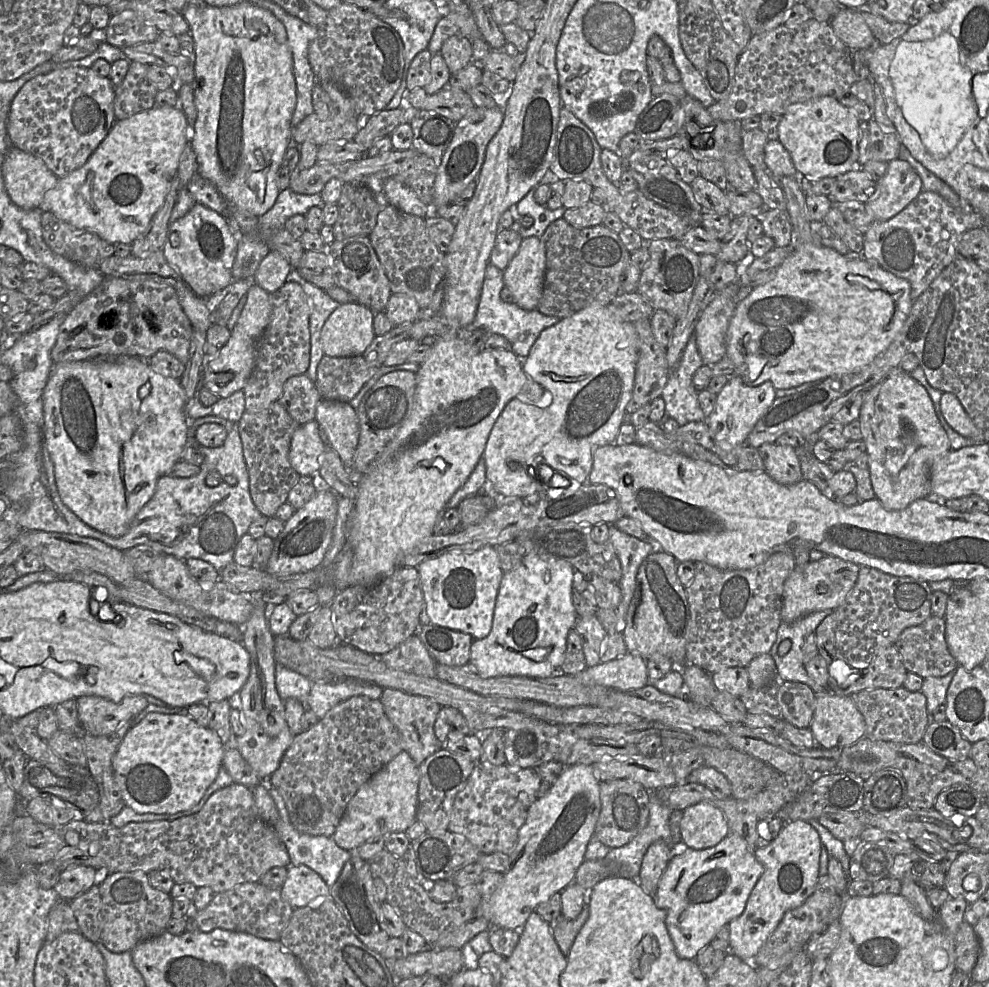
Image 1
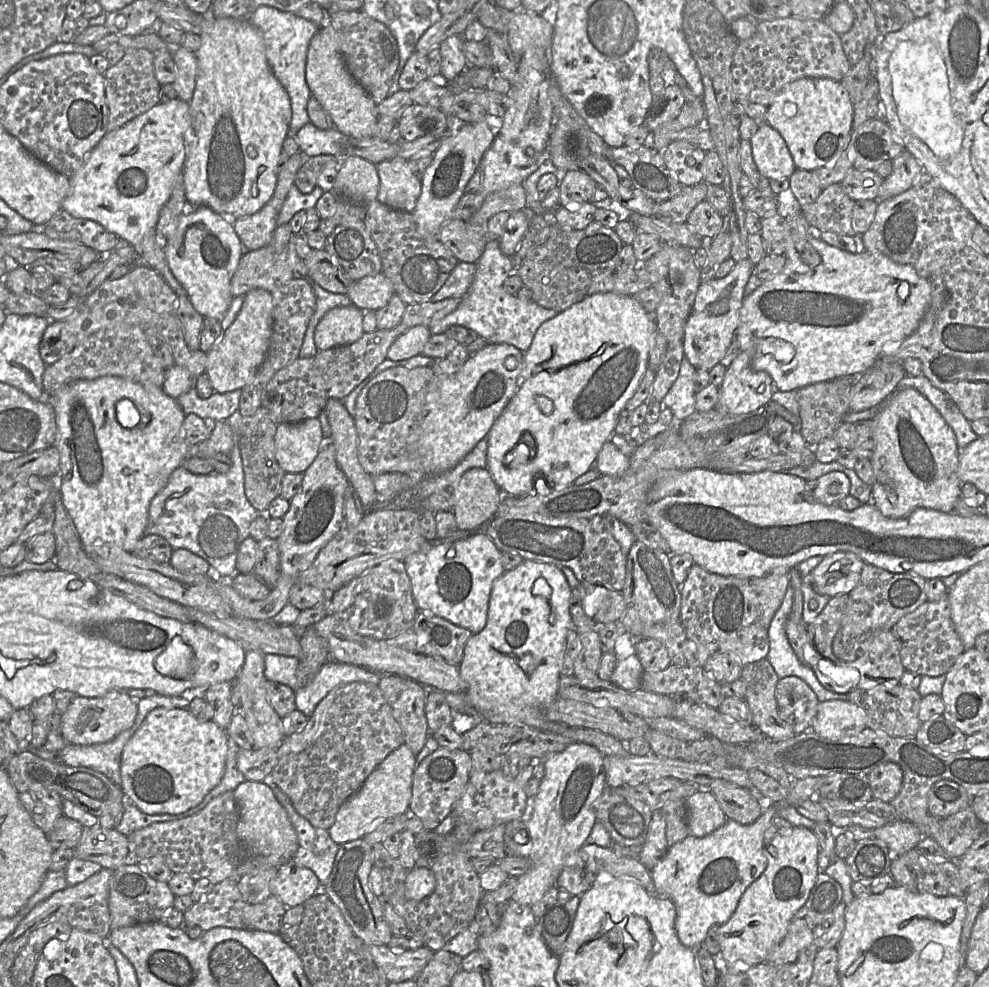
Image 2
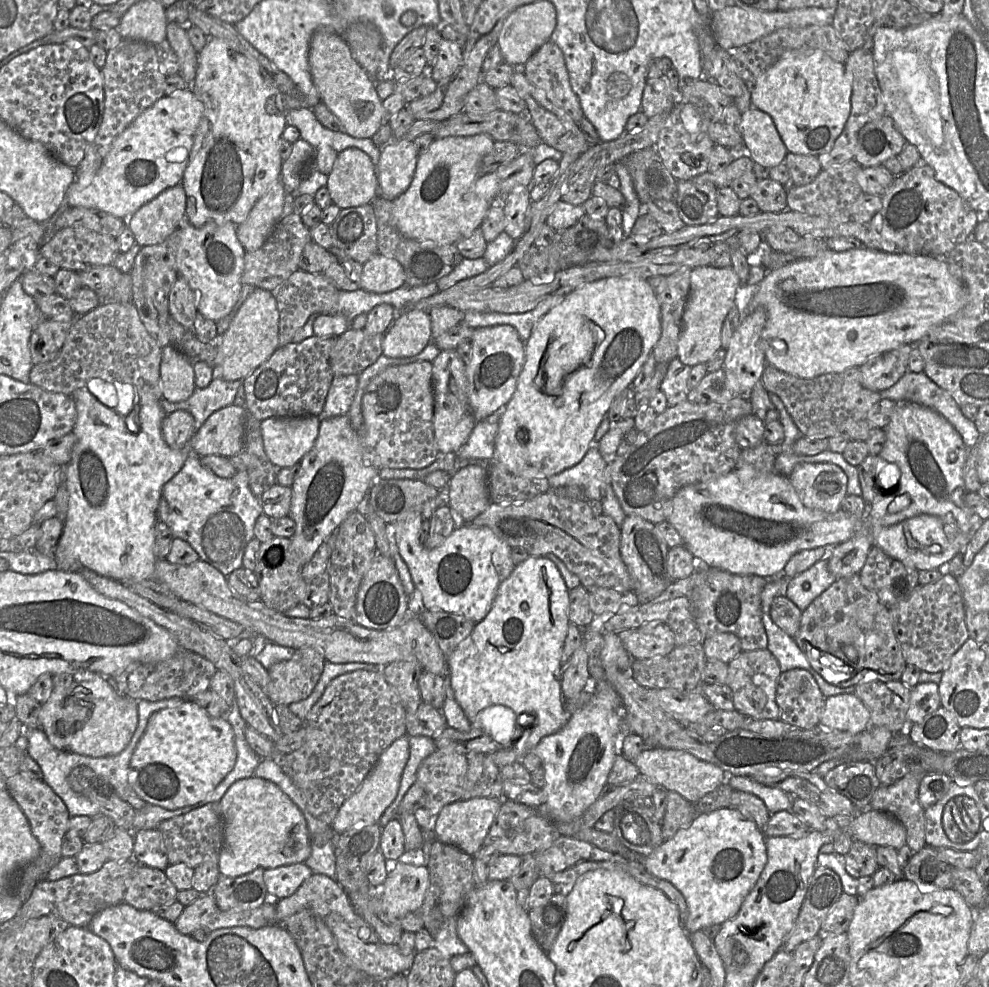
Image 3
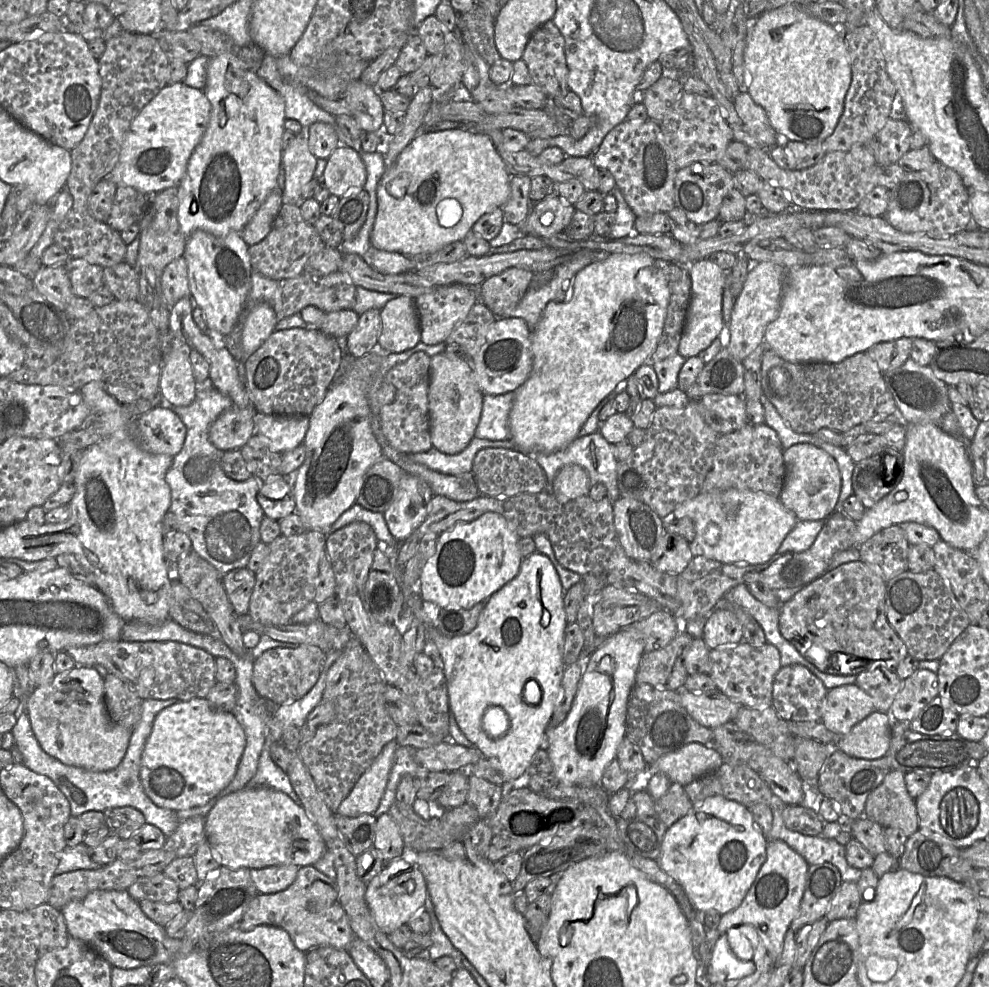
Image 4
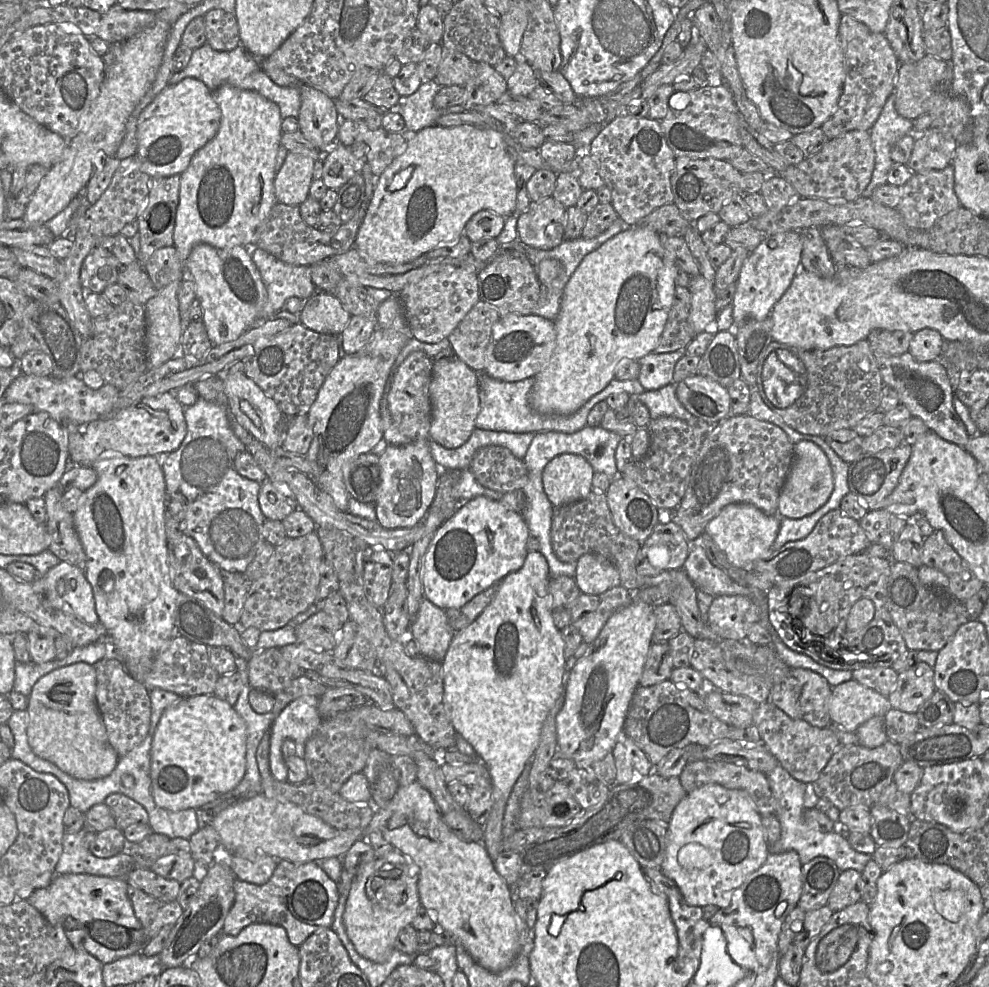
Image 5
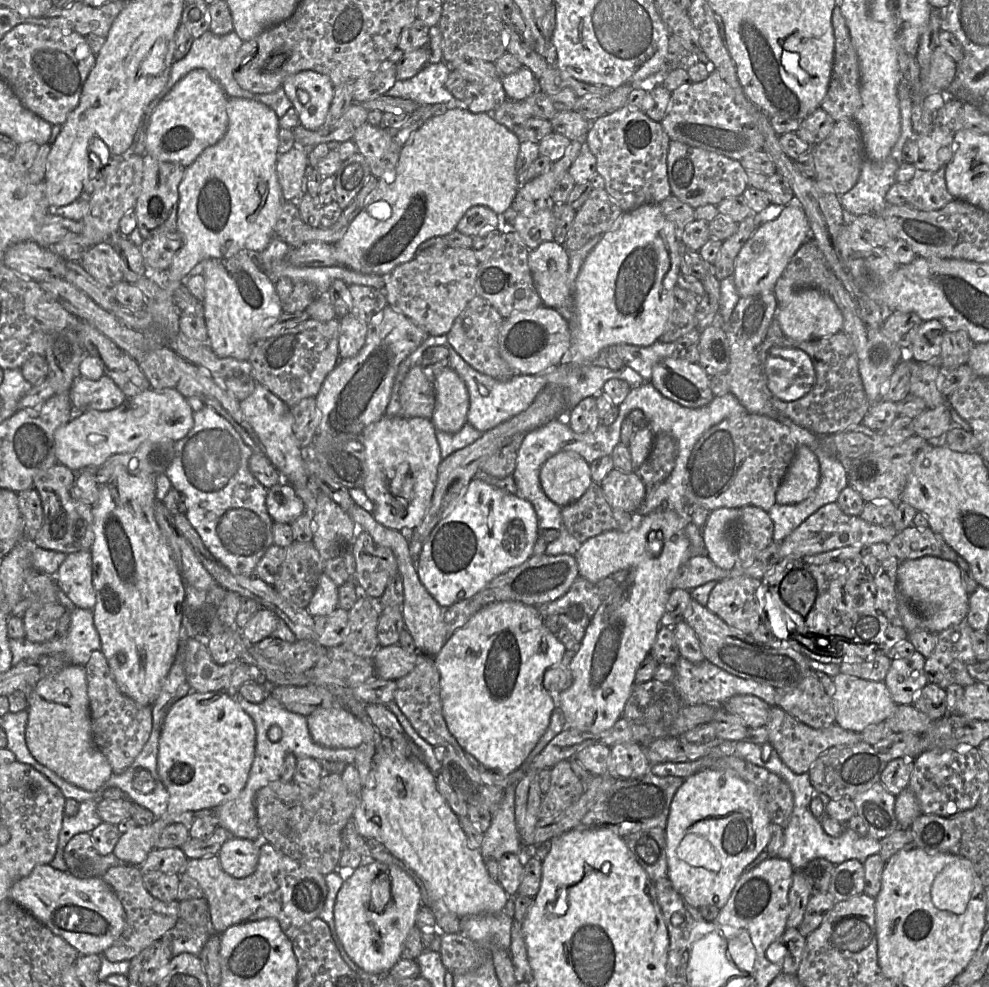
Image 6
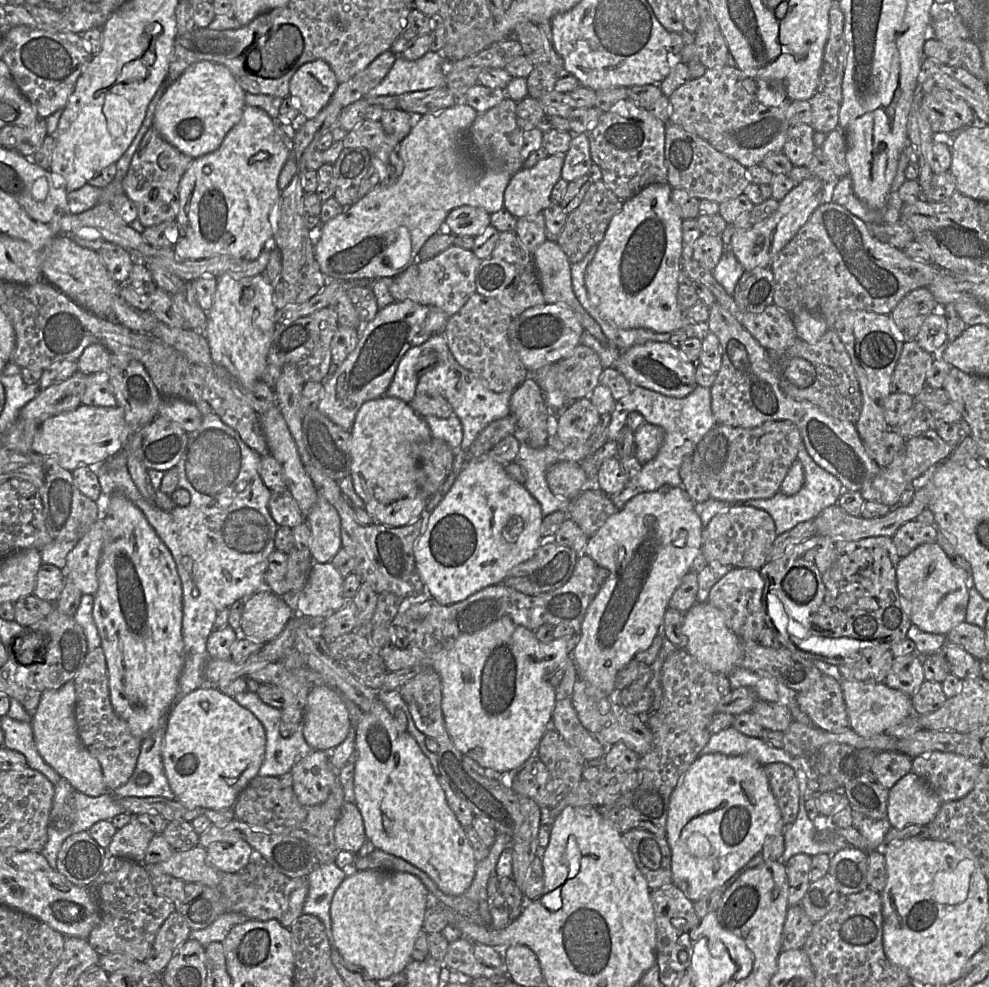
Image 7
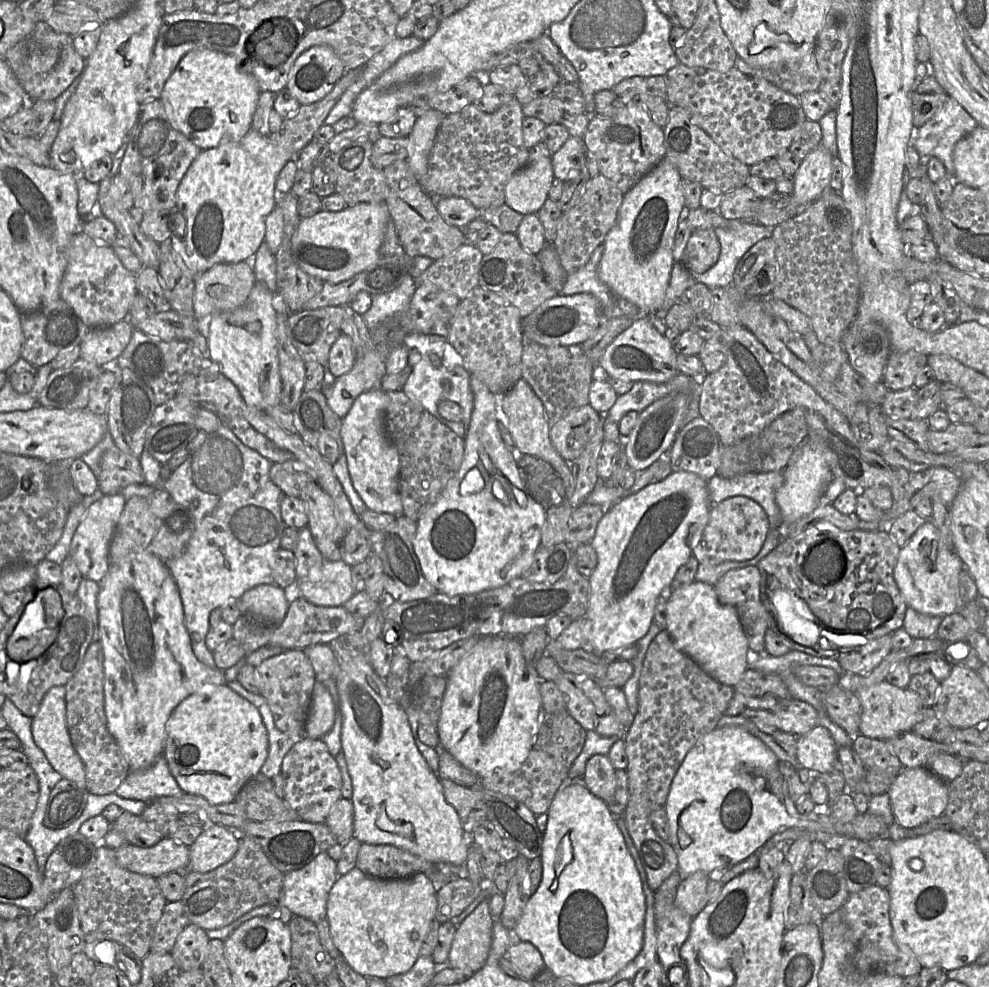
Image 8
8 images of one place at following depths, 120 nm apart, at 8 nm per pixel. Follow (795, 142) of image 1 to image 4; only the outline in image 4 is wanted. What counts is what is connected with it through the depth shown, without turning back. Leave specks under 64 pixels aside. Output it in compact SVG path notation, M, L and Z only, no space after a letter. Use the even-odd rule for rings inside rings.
M787 4L755 18L747 34L746 87L751 99L765 110L771 127L783 141L819 144L834 132L841 117L851 84L851 68L842 28L816 19L805 7Z

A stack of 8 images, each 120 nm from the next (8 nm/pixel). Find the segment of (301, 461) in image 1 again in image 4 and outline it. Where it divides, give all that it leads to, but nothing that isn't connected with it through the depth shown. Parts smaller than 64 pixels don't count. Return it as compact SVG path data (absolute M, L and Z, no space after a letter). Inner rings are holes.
M254 415L254 434L259 435L271 451L283 453L304 443L309 428L305 415Z

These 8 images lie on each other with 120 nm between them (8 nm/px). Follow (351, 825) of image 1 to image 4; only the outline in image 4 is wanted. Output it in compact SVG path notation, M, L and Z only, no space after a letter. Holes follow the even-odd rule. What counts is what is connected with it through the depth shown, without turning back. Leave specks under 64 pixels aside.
M395 740L384 746L349 795L341 802L337 811L339 815L354 818L375 813L387 787L397 748Z

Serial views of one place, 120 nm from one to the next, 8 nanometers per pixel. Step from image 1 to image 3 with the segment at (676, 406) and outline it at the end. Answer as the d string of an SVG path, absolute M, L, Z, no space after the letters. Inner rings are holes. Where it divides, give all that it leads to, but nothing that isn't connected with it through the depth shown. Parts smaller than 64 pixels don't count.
M678 357L668 363L667 372L660 389L666 397L669 407L687 401L687 395L690 391L687 380L690 371L691 367L683 364Z

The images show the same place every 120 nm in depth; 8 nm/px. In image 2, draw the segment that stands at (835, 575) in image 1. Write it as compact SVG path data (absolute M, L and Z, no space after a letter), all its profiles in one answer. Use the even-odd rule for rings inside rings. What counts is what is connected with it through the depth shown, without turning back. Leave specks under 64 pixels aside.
M852 552L826 555L809 574L811 585L816 593L830 598L848 594L856 586L864 563Z

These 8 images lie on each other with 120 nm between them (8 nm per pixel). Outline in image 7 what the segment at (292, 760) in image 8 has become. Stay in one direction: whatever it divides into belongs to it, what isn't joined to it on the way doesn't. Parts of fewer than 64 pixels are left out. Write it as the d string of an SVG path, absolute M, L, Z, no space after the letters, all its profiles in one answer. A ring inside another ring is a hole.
M313 750L290 770L298 802L314 806L325 802L335 783L335 770L326 751Z

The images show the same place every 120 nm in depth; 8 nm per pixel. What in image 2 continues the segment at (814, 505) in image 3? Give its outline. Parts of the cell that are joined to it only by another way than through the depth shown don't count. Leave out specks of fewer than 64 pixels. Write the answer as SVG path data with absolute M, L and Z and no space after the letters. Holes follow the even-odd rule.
M831 471L820 476L812 484L812 494L816 501L826 506L837 503L849 495L850 480L841 471Z

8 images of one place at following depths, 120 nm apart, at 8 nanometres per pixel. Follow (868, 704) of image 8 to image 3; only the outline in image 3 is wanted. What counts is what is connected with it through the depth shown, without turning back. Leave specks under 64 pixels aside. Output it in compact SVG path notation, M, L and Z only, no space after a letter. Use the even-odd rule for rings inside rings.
M854 693L825 698L819 725L832 731L859 734L870 725L870 712Z

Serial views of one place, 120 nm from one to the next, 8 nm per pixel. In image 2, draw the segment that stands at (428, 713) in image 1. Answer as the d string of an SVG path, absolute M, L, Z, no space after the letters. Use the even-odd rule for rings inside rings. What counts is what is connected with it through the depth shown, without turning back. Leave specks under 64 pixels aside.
M381 674L378 686L402 728L405 744L417 755L430 736L425 716L427 689L395 674Z

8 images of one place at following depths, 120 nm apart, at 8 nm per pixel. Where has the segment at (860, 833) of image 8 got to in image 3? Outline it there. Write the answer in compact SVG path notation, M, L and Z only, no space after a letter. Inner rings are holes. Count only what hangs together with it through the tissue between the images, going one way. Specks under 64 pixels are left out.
M726 807L696 814L690 826L678 830L649 856L640 858L646 871L669 881L684 896L689 909L685 928L694 933L711 925L721 925L739 912L767 863L766 837L753 821L745 818L737 809Z

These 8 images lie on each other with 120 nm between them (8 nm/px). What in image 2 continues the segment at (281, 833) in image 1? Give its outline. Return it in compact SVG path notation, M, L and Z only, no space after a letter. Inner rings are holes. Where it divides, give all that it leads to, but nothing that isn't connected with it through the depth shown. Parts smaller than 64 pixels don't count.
M271 774L267 775L262 782L273 791L296 831L299 847L290 862L312 870L321 887L324 886L332 872L340 845L331 839L327 830L312 826L308 820L296 812L290 799L277 786Z

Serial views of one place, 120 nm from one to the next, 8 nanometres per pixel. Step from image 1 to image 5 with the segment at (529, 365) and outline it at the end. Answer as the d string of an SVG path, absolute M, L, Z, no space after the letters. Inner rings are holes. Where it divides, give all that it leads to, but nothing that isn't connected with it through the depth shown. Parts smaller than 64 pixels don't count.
M643 224L627 226L620 233L604 242L599 248L587 254L570 277L561 298L560 311L554 320L556 343L546 366L534 376L534 385L530 394L532 408L541 414L569 415L579 410L591 397L602 391L615 378L615 368L623 358L638 361L642 357L654 352L666 325L670 309L675 296L675 276L677 266L673 255L664 248L662 236Z

